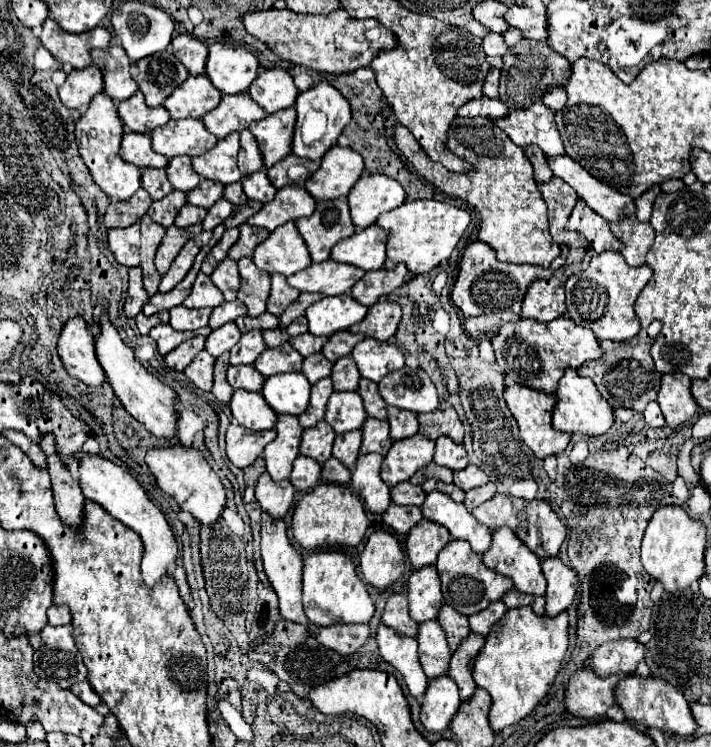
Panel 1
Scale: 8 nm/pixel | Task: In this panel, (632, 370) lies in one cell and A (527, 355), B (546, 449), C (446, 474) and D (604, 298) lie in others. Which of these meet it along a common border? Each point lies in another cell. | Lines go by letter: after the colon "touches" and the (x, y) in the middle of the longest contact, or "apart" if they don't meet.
A: touches (594, 359)
B: apart
C: apart
D: touches (621, 340)

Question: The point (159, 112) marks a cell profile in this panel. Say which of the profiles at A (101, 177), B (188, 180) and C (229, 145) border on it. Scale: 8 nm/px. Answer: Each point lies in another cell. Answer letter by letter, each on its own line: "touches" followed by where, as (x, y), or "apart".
A: touches (120, 118)
B: apart
C: apart

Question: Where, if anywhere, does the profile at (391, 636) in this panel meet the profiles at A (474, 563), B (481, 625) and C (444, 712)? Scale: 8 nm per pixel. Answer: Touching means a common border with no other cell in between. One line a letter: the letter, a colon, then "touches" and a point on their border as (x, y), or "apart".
A: apart
B: apart
C: touches (425, 690)

